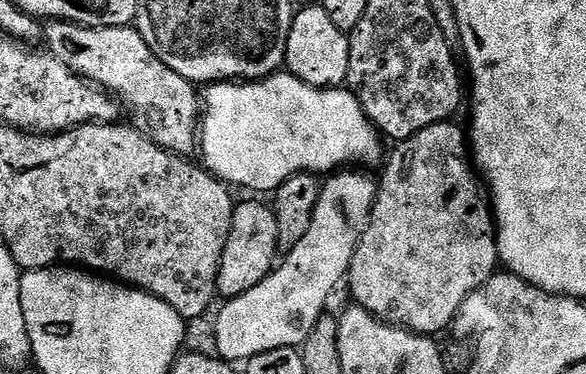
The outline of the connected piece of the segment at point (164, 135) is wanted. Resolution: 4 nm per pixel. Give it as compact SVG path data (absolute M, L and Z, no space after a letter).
M49 20L43 25L42 40L47 51L60 59L71 72L78 74L88 83L95 84L97 88L103 88L105 92L115 97L126 109L127 115L128 112L132 115L131 123L136 129L146 133L158 146L185 158L191 157L193 155L191 152L197 151L202 119L201 93L197 85L182 78L182 74L170 70L170 66L166 66L166 62L162 62L154 54L154 50L150 50L146 38L142 38L142 34L136 27L91 28L81 24L71 24L65 20Z

